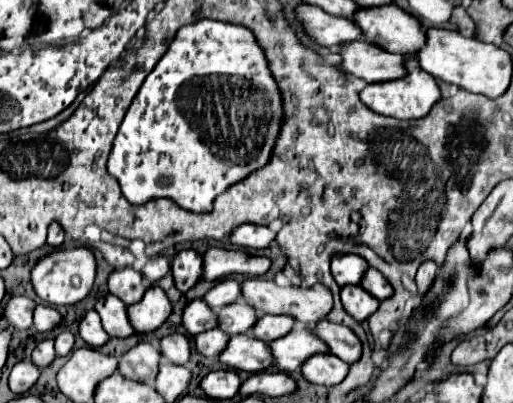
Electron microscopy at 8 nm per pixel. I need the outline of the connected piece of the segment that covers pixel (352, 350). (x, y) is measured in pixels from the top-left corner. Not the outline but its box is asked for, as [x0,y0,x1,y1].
[311,318,361,364]

